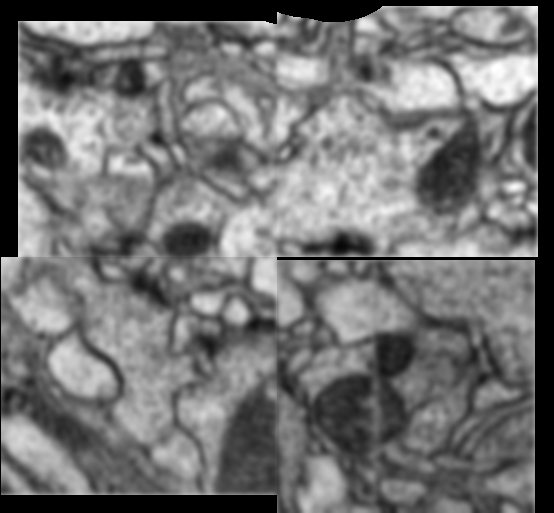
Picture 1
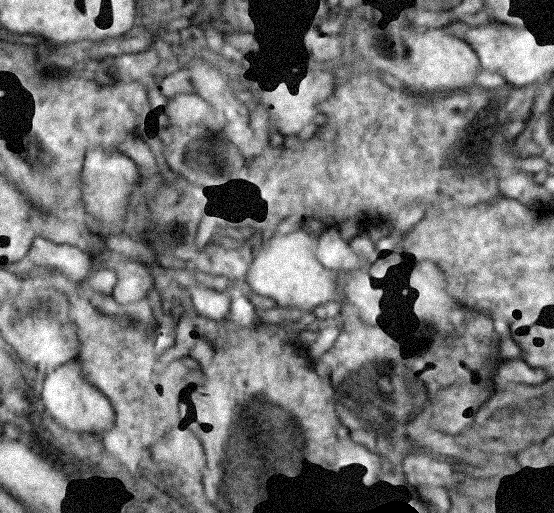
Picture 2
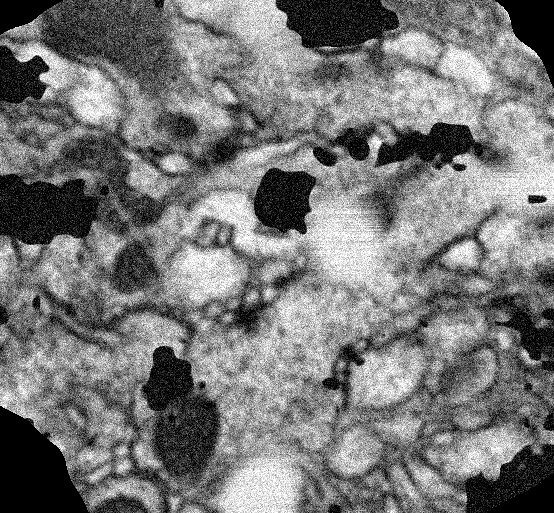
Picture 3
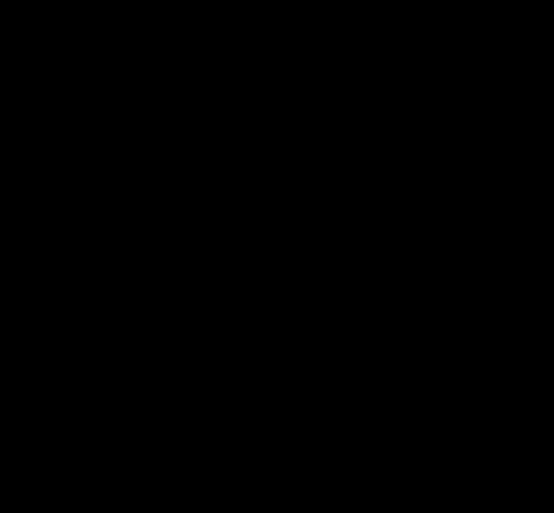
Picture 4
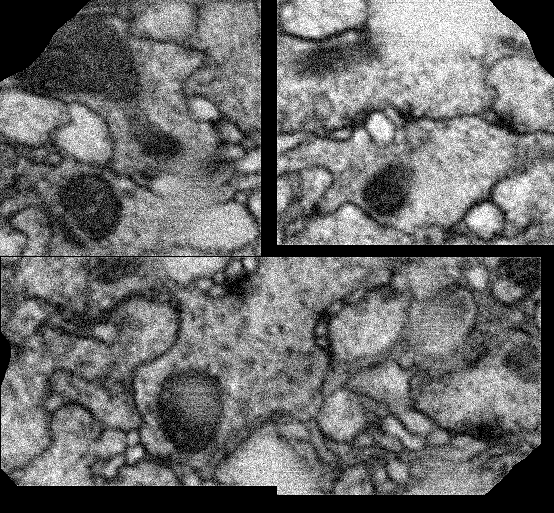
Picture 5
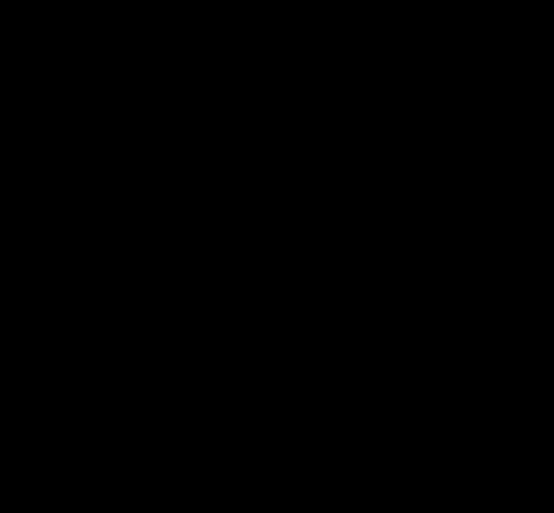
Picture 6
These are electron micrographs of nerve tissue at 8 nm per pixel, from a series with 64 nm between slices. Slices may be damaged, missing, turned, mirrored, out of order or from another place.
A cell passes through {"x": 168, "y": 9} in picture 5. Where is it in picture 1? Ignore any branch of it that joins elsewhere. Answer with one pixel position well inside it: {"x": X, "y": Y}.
{"x": 181, "y": 454}

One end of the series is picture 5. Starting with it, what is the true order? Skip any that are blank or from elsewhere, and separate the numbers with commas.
5, 3, 1, 2

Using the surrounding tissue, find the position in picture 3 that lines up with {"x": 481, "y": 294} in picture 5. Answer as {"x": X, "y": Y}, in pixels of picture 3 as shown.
{"x": 505, "y": 355}

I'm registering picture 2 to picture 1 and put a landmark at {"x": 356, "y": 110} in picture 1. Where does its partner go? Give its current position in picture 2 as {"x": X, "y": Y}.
{"x": 378, "y": 89}

